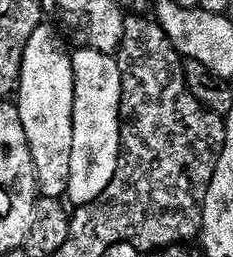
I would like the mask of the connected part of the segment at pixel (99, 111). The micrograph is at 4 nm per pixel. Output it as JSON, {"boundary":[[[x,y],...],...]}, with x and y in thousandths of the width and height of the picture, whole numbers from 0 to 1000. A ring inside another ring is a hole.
{"boundary":[[[339,187],[305,214],[313,296],[322,300],[322,385],[309,420],[309,584],[339,584],[322,615],[442,615],[442,646],[459,646],[459,615],[511,615],[519,529],[511,525],[511,424],[519,420],[519,280],[506,222],[438,210],[412,195]]]}

